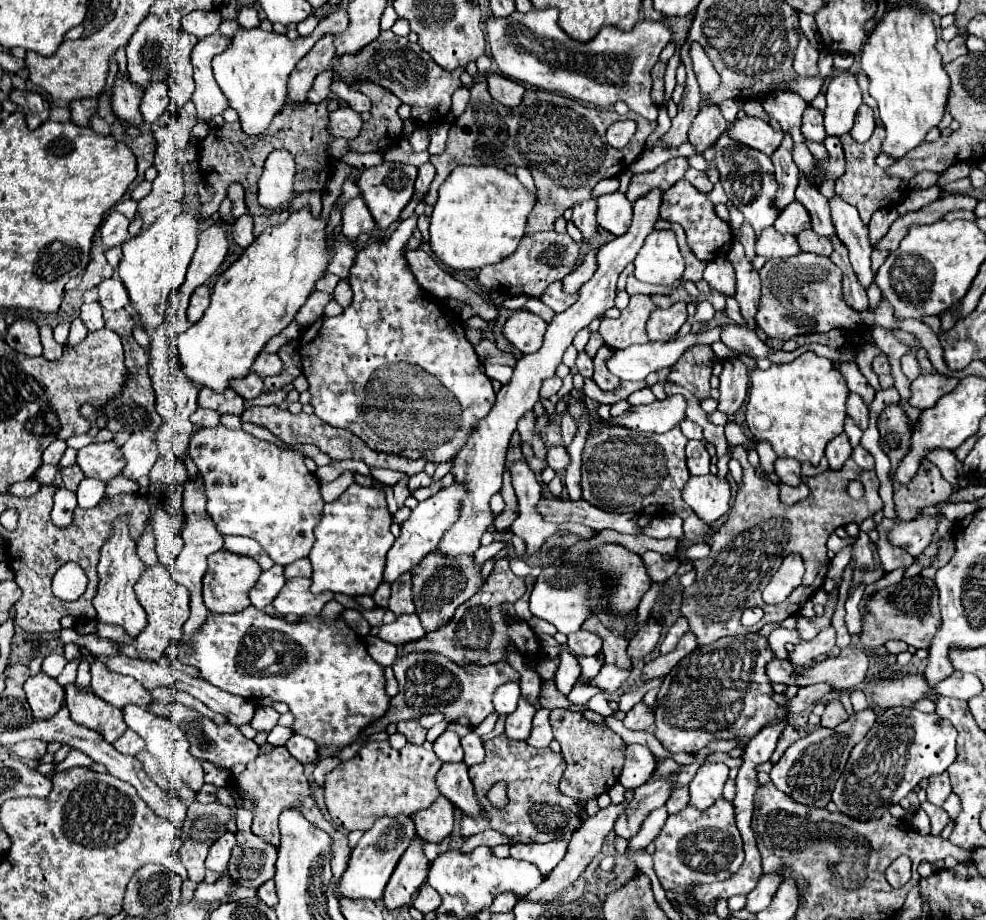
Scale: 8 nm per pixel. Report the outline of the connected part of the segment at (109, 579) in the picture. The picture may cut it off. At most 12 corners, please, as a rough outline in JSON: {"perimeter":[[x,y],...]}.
{"perimeter":[[127,518],[97,564],[95,620],[137,638],[147,614],[135,596],[145,566]]}

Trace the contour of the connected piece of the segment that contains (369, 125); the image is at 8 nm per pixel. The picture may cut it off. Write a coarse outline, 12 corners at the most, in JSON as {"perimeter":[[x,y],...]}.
{"perimeter":[[365,80],[353,88],[369,96],[371,118],[363,122],[351,152],[381,152],[403,132],[401,100]]}

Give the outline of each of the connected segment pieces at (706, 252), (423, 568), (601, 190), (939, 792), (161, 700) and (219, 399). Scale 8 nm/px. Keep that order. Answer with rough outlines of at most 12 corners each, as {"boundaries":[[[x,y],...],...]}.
{"boundaries":[[[687,180],[661,196],[661,218],[683,226],[703,262],[731,248],[729,224]],[[437,550],[411,568],[415,614],[427,634],[483,584],[473,556]],[[619,178],[599,181],[591,196],[597,199],[603,194],[618,190]],[[949,774],[929,776],[927,800],[941,806],[951,794]],[[169,686],[149,690],[153,702],[169,704],[173,688]],[[227,388],[199,390],[199,406],[219,414],[243,414],[243,398]]]}

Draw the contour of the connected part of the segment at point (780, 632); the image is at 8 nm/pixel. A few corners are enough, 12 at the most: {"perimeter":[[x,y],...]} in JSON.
{"perimeter":[[775,628],[767,644],[777,658],[783,658],[787,642],[797,644],[801,638],[789,628]]}

